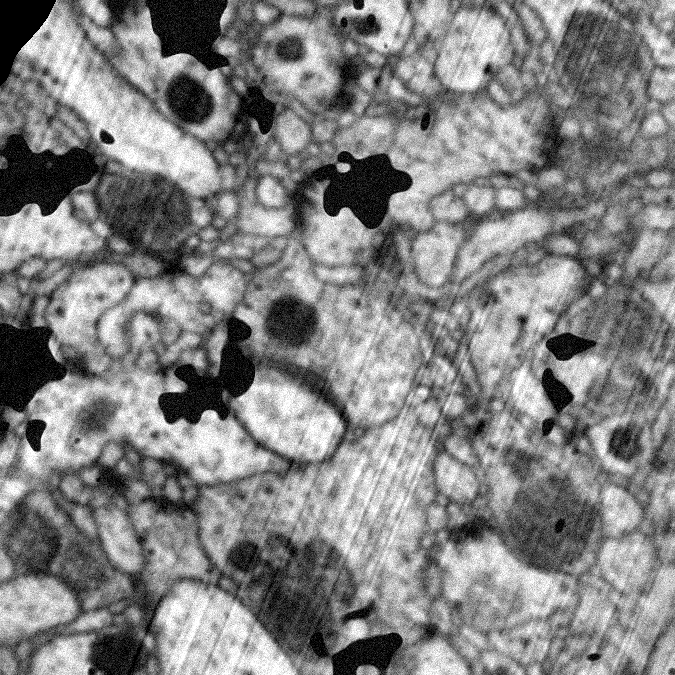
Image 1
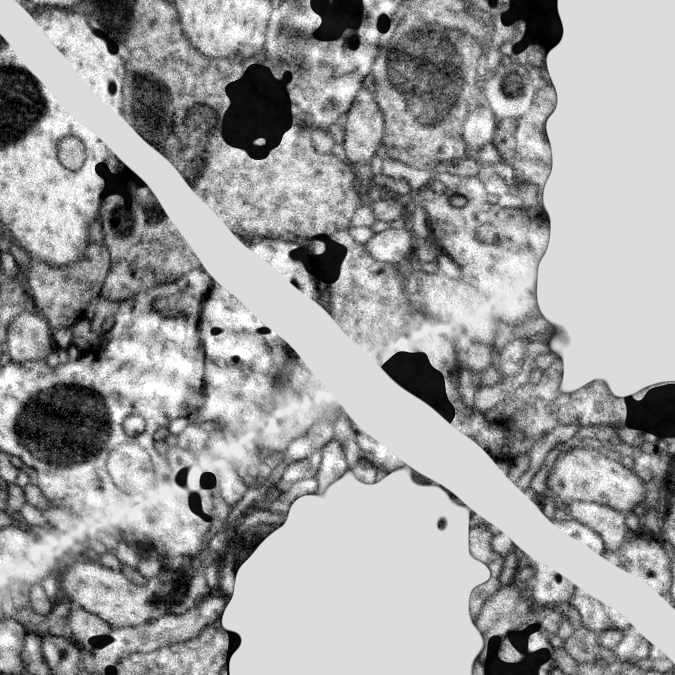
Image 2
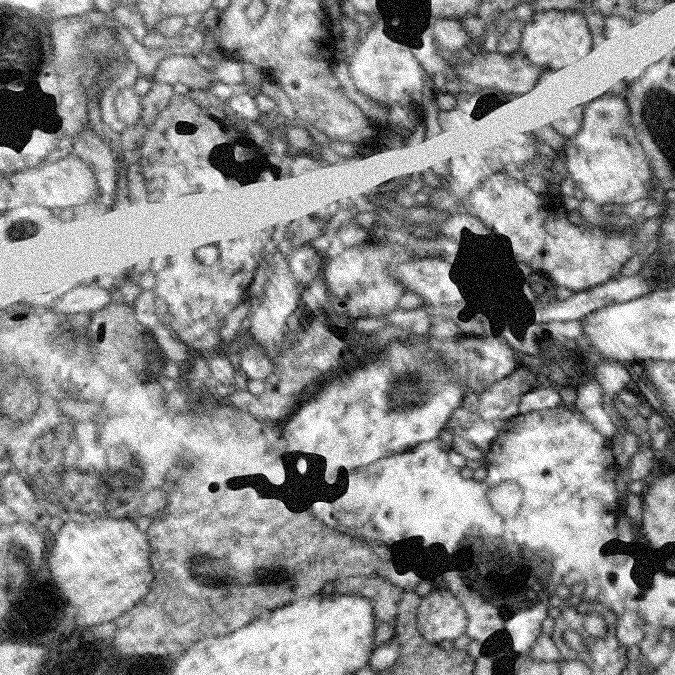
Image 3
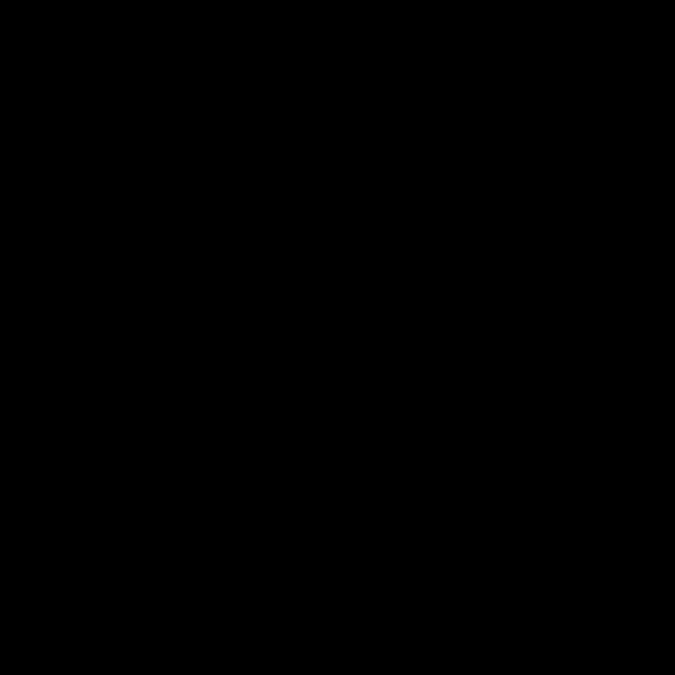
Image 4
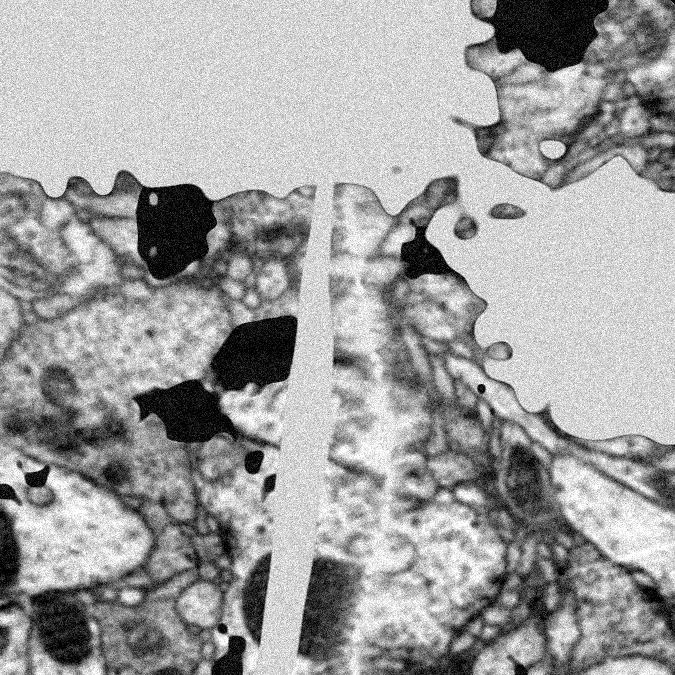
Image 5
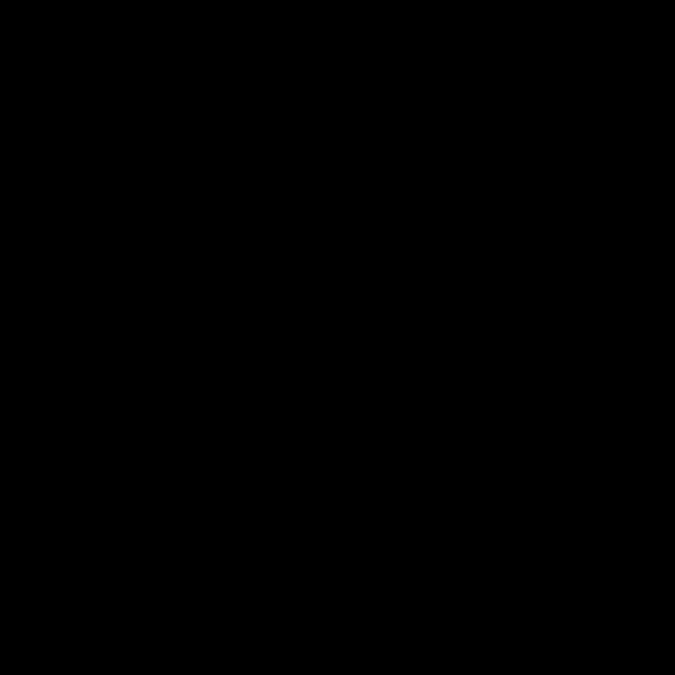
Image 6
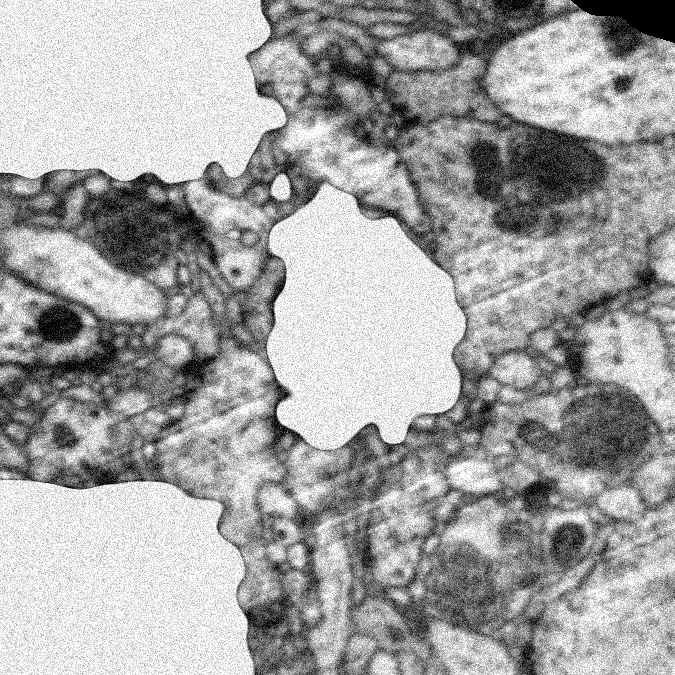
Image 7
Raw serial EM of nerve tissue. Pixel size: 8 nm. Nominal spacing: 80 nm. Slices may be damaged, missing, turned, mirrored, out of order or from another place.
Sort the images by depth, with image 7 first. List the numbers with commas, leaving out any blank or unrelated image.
7, 1, 2, 5, 3

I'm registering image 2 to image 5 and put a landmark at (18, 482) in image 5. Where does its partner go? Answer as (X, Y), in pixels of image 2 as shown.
(73, 131)

